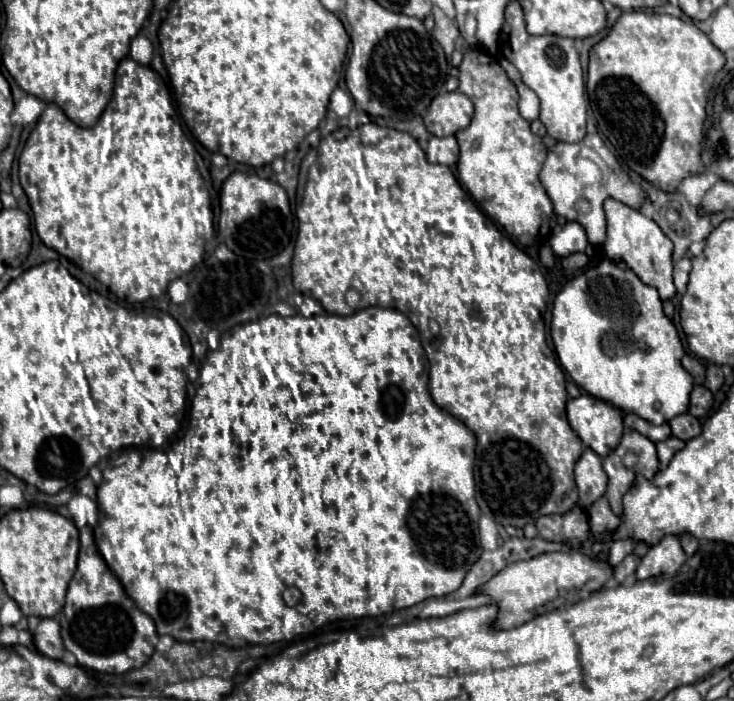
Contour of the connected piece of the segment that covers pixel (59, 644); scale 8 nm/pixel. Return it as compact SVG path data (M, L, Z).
M43 618L37 626L37 630L33 632L33 638L35 638L35 646L41 654L55 658L55 660L63 658L65 646L63 646L63 640L59 638L59 622L55 618Z

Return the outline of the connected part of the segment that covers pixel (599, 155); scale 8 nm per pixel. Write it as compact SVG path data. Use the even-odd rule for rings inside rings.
M587 134L577 144L559 142L551 146L539 178L553 202L555 214L567 218L569 222L577 222L579 226L583 226L583 230L587 232L589 244L595 248L601 248L605 240L603 202L607 198L615 198L637 210L647 202L645 190L631 182L631 178L621 170L617 158L609 152L605 142L597 134ZM587 152L589 156L585 156Z

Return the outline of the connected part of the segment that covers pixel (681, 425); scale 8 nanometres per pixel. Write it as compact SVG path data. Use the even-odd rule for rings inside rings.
M681 414L669 422L673 436L679 440L691 440L701 434L701 420L695 420L691 414Z

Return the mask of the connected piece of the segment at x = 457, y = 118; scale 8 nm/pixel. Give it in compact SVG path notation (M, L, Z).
M461 92L437 96L425 114L425 126L433 136L453 136L471 122L473 102Z

